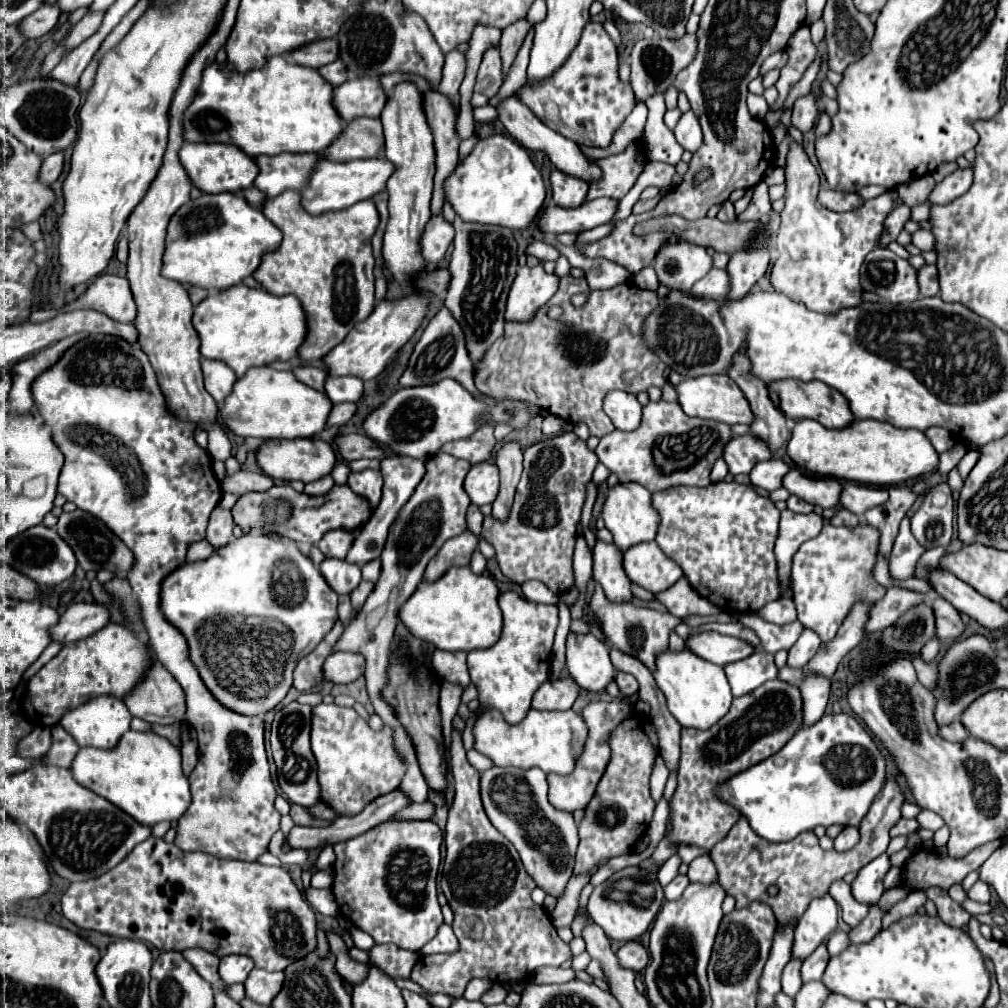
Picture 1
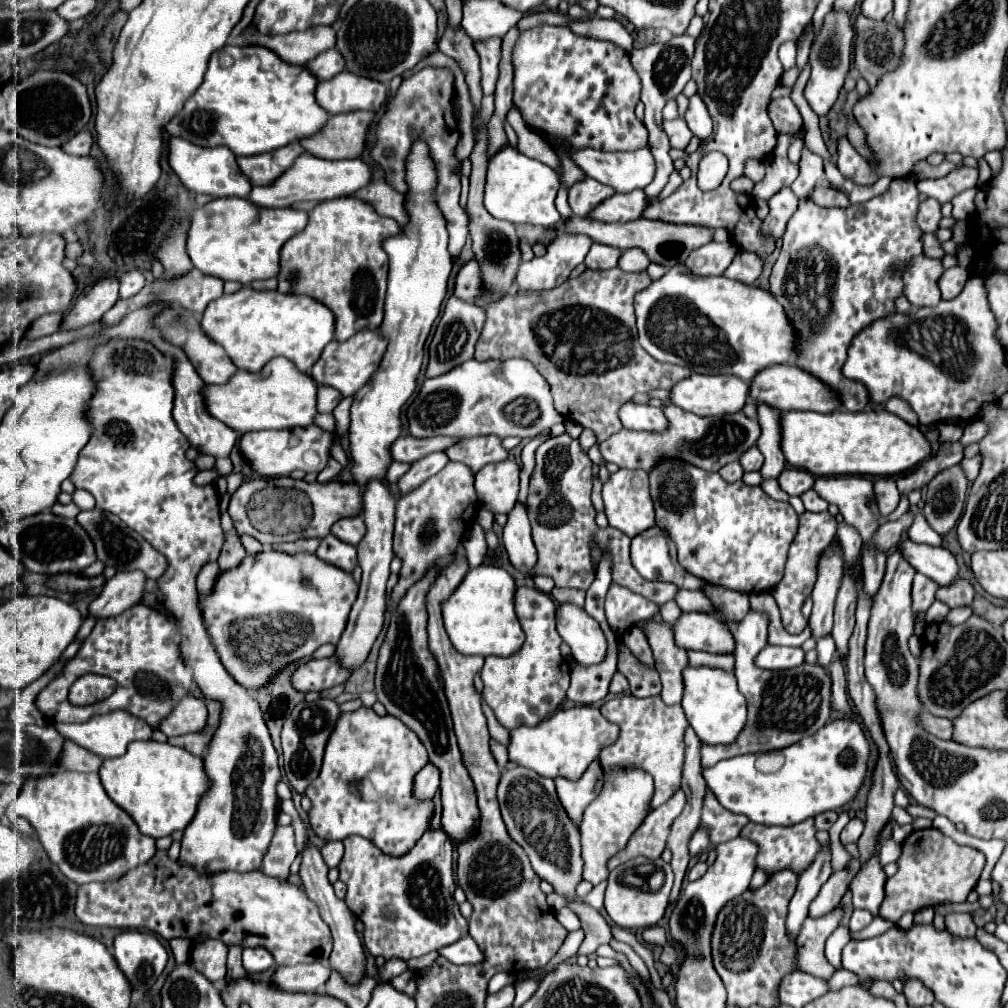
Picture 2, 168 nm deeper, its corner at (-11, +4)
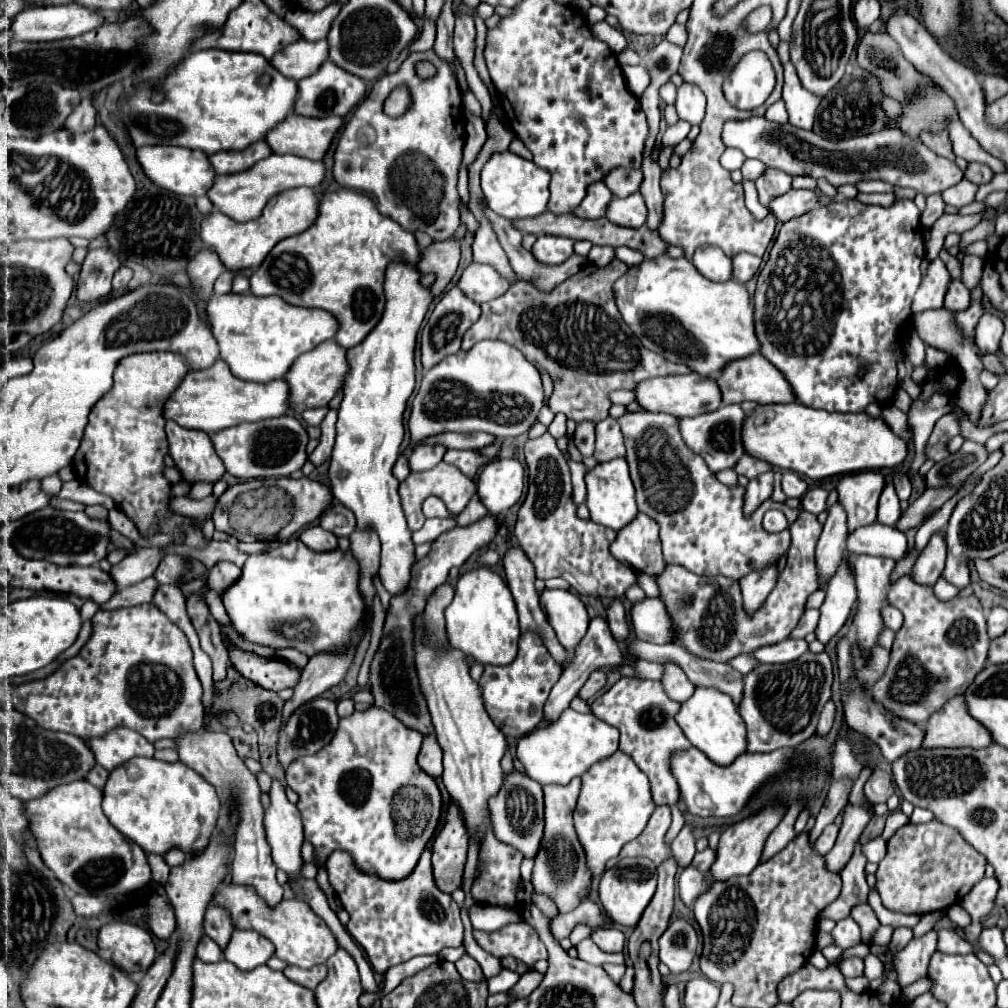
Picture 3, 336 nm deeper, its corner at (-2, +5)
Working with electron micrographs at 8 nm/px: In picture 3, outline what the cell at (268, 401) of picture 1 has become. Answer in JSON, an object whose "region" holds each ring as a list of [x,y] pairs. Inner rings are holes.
{"region":[[[219,360],[215,366],[207,370],[187,372],[179,388],[169,396],[163,406],[163,416],[175,420],[179,426],[203,430],[203,432],[219,432],[241,422],[261,422],[265,418],[279,418],[289,412],[289,386],[285,380],[271,380],[265,384],[247,382],[235,378],[229,366]]]}

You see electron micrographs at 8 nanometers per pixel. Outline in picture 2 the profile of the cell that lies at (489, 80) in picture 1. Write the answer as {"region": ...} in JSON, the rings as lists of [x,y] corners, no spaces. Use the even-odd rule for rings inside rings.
{"region":[[[484,39],[484,43],[474,43],[476,53],[480,55],[480,87],[484,95],[492,95],[498,79],[498,63],[500,63],[500,39]]]}

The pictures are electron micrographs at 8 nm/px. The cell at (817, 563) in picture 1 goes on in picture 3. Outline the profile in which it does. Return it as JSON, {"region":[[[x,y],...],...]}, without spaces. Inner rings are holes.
{"region":[[[829,700],[821,712],[821,718],[819,718],[819,726],[817,726],[817,734],[827,734],[833,726],[833,720],[835,720],[835,704],[833,700]]]}

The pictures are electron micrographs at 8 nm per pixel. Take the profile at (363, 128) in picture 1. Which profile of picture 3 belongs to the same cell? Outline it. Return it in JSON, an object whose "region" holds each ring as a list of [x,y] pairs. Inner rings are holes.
{"region":[[[291,114],[283,124],[275,126],[265,140],[271,142],[275,154],[295,154],[311,160],[323,160],[341,126],[341,116],[309,118]]]}

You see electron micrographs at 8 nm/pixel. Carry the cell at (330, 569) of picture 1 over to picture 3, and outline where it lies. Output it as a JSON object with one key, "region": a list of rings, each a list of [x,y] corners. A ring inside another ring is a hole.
{"region":[[[311,526],[311,528],[303,530],[299,538],[313,552],[331,552],[331,550],[337,550],[339,548],[337,536],[331,534],[331,532],[327,532],[327,530],[323,530],[321,526]]]}

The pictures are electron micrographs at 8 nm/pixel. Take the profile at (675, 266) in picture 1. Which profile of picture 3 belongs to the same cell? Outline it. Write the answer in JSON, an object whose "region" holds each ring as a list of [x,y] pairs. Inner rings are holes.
{"region":[[[701,246],[691,258],[693,266],[713,282],[731,280],[731,258],[719,246]]]}

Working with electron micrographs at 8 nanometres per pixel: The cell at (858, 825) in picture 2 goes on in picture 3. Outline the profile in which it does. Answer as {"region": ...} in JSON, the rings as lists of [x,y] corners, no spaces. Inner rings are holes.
{"region":[[[837,824],[827,826],[827,830],[823,832],[823,836],[819,836],[819,840],[815,842],[815,850],[817,850],[819,854],[827,854],[827,852],[833,848],[833,844],[835,844],[837,834],[839,834],[839,826],[837,826]]]}

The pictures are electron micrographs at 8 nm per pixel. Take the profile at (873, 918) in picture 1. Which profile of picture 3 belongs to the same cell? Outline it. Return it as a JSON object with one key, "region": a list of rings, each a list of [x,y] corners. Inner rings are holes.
{"region":[[[931,820],[927,824],[905,824],[887,842],[887,856],[879,862],[877,892],[887,910],[903,914],[927,914],[945,910],[959,902],[959,892],[971,890],[985,876],[985,860],[957,830]]]}

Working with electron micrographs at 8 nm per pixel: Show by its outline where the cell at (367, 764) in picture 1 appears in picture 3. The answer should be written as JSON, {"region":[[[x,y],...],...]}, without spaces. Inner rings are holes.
{"region":[[[371,706],[369,710],[355,710],[351,716],[341,718],[337,732],[327,746],[287,768],[287,784],[299,794],[297,808],[301,812],[305,840],[315,846],[319,862],[325,862],[333,850],[347,850],[355,858],[355,864],[369,874],[379,874],[381,878],[403,878],[403,874],[411,872],[411,866],[415,866],[419,854],[431,840],[441,814],[439,788],[435,780],[423,774],[423,770],[417,766],[421,740],[421,734],[407,730],[393,714]],[[407,788],[421,790],[427,798],[425,806],[417,806],[415,790],[409,798]]]}

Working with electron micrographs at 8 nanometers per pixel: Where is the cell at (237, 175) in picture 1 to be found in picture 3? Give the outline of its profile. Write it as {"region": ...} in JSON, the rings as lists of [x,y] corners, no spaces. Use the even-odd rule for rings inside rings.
{"region":[[[141,146],[137,150],[137,160],[143,168],[143,172],[165,190],[171,190],[175,194],[183,196],[203,196],[211,190],[215,182],[215,170],[209,162],[209,156],[203,154],[203,150],[187,150],[181,146]]]}

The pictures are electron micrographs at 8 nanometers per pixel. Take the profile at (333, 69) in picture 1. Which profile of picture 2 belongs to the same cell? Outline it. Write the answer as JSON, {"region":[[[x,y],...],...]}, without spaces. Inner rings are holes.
{"region":[[[328,49],[328,51],[322,51],[320,57],[316,55],[316,59],[310,59],[306,67],[316,79],[324,81],[324,79],[332,79],[344,69],[344,59],[336,49]]]}

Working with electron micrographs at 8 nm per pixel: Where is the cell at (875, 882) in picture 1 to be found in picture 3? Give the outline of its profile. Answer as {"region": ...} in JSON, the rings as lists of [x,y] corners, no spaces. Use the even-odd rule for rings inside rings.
{"region":[[[863,902],[863,904],[853,906],[851,916],[853,916],[853,920],[861,926],[861,936],[863,936],[865,942],[867,942],[867,940],[873,936],[873,932],[879,928],[879,920],[877,920],[875,912],[871,910],[871,906],[869,906],[867,902]]]}

